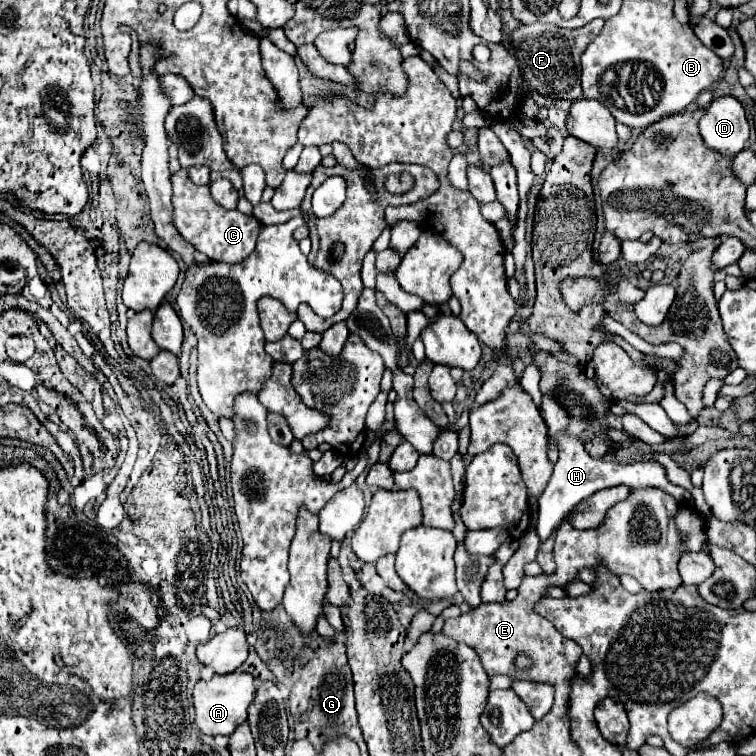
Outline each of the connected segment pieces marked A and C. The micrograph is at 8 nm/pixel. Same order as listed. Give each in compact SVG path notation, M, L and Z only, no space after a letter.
M243 671L213 675L209 681L197 681L193 689L195 723L205 735L231 735L237 725L247 721L247 707L255 697L255 677Z
M179 169L171 175L173 185L173 225L179 235L191 243L199 253L205 253L211 261L241 263L255 251L255 241L261 231L261 223L255 217L247 217L241 211L221 207L209 193L209 187L201 187L189 181L187 169Z

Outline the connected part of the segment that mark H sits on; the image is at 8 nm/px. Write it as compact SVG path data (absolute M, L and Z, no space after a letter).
M543 395L543 401L541 401L541 411L543 411L543 419L549 427L549 435L551 437L557 437L557 447L559 447L559 459L555 463L555 469L553 469L553 475L543 491L543 495L539 497L539 515L537 515L537 523L535 523L535 529L541 537L541 541L545 541L553 529L567 517L569 511L575 509L577 503L581 503L583 499L587 499L589 495L593 495L595 491L599 489L605 489L605 487L615 487L615 485L627 485L627 487L659 487L667 493L671 493L679 503L693 503L693 497L689 491L685 491L683 487L677 487L677 485L671 485L669 479L665 477L665 467L651 459L651 461L643 461L643 463L617 463L617 461L605 461L605 459L593 459L585 447L583 447L583 441L575 435L569 435L567 433L567 425L571 421L571 415L561 407L561 403L557 403L557 399L549 397L549 395Z

